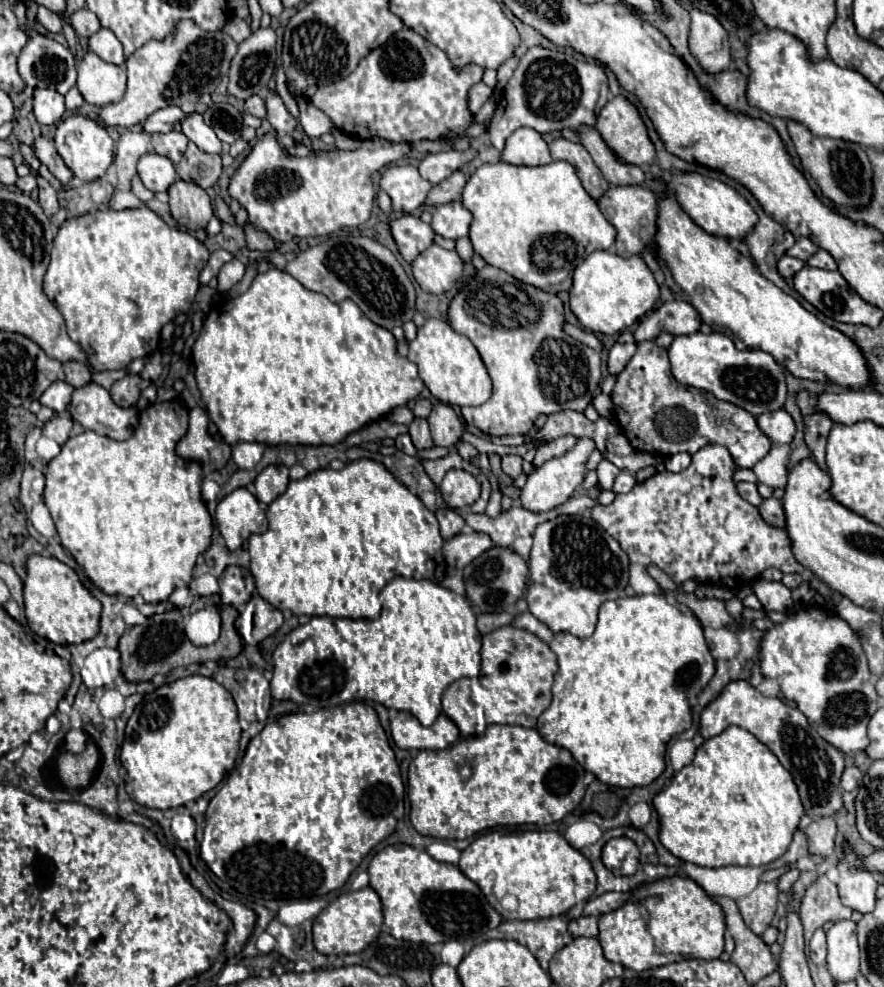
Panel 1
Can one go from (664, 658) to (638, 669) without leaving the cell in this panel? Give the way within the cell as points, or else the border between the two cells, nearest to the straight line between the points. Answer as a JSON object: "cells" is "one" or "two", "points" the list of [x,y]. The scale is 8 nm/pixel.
{"cells":"one","points":[[651,660]]}

